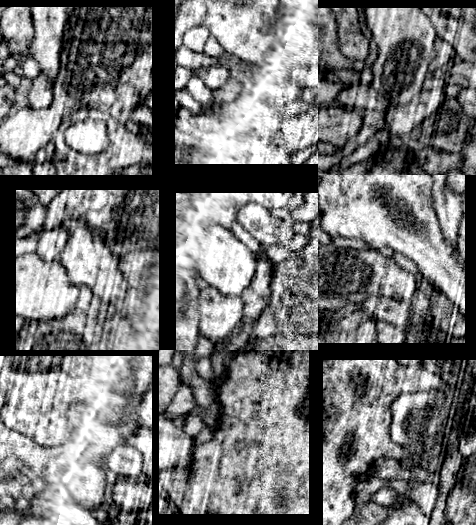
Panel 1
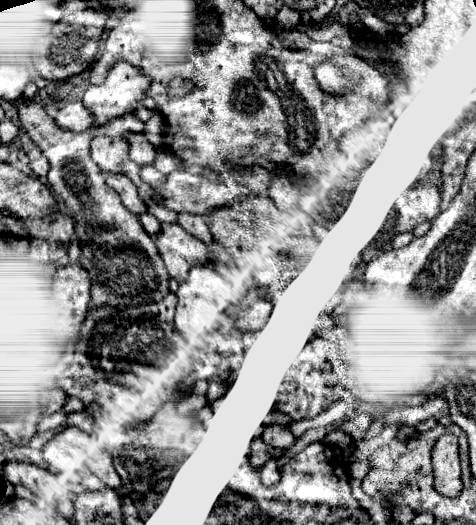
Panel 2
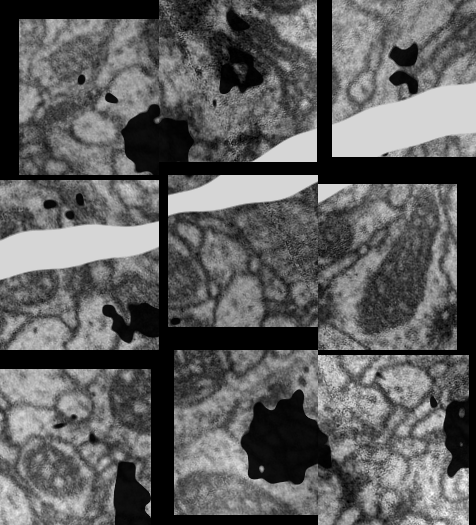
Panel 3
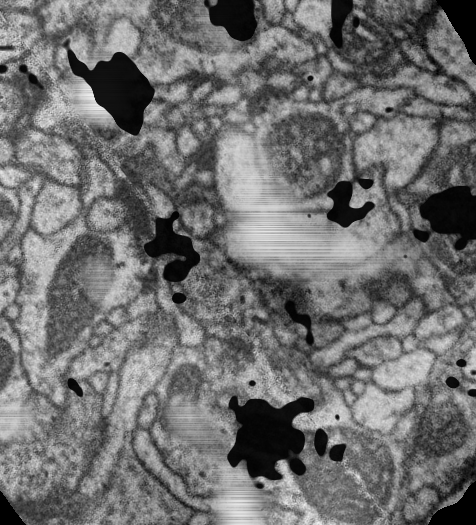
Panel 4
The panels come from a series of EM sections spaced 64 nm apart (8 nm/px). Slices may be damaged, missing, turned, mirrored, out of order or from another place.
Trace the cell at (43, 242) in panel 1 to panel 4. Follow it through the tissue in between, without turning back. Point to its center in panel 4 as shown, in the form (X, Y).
(361, 122)

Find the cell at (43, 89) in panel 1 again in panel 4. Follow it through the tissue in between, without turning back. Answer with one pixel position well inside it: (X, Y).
(274, 5)

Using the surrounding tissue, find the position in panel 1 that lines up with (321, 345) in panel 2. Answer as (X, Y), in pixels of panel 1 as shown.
(281, 197)

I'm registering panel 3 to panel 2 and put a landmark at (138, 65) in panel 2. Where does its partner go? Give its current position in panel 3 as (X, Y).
(138, 69)

